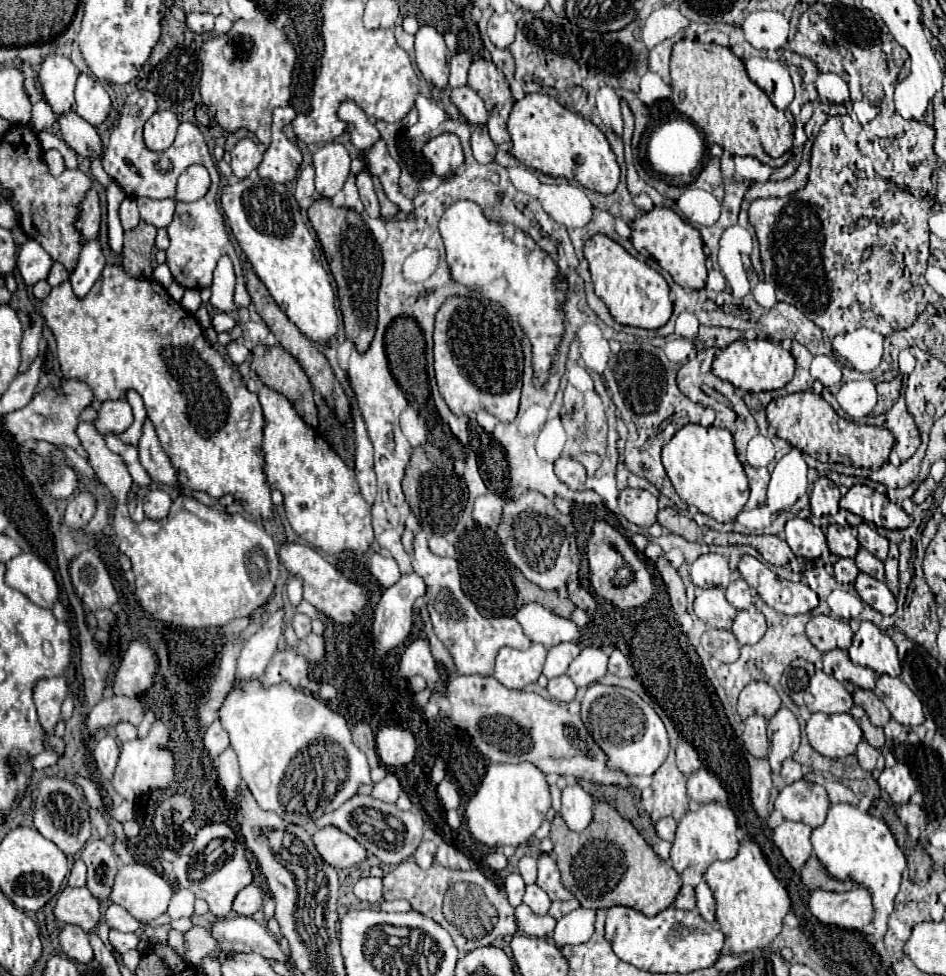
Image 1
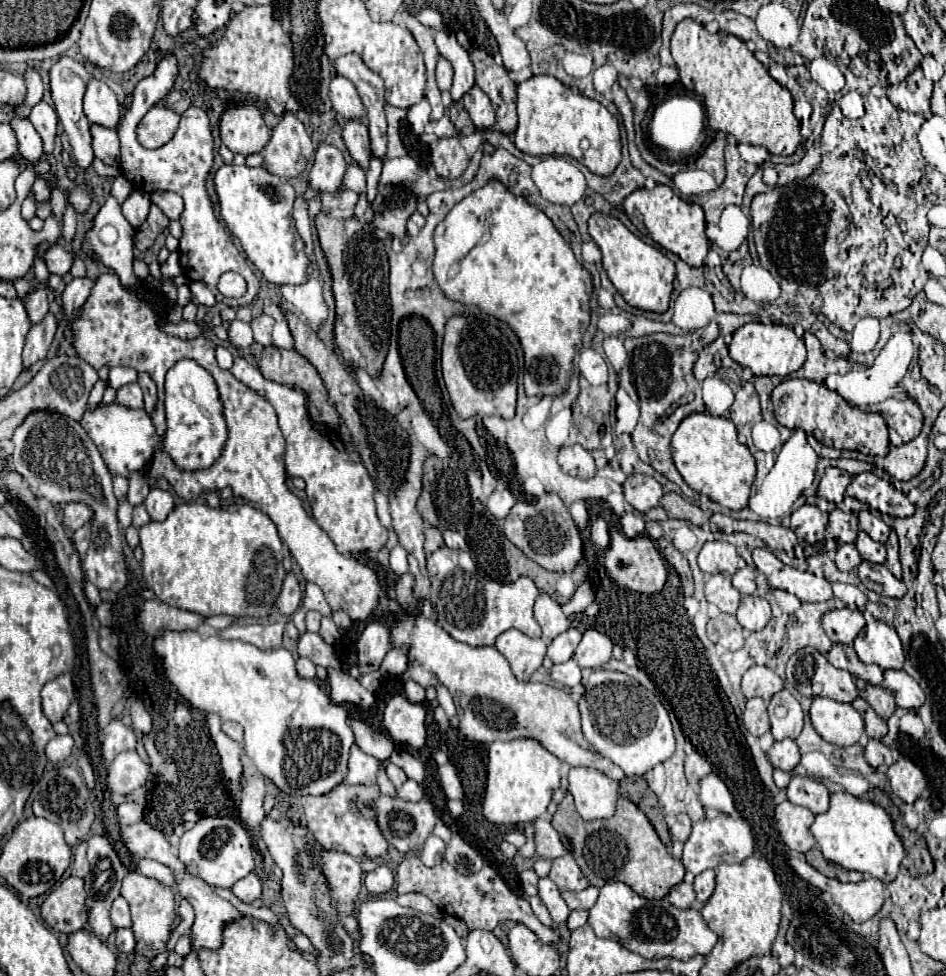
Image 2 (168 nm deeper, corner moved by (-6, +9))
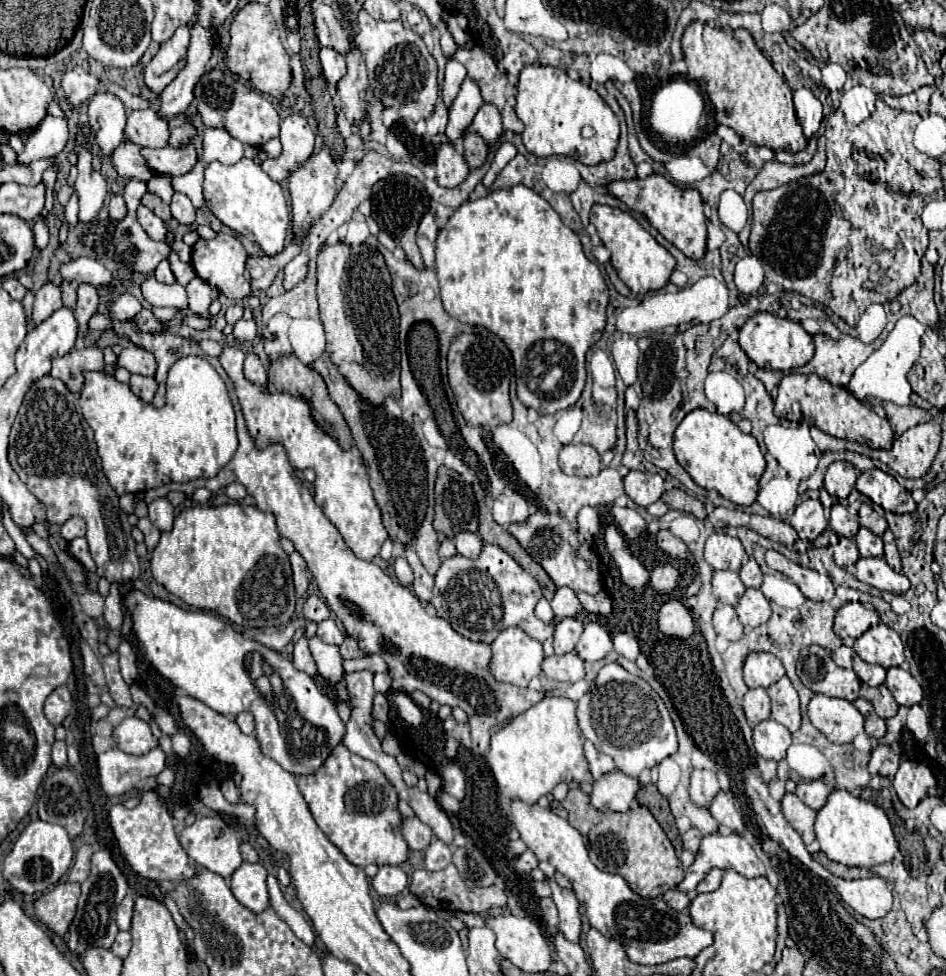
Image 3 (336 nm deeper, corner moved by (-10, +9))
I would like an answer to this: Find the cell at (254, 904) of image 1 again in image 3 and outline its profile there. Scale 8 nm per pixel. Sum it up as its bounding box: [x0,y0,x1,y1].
[231,862,269,912]

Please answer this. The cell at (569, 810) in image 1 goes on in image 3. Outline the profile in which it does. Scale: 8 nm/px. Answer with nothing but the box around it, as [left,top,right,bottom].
[589,770,639,812]

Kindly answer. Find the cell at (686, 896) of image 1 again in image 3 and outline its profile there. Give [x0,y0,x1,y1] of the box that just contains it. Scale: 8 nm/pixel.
[663,888,691,910]

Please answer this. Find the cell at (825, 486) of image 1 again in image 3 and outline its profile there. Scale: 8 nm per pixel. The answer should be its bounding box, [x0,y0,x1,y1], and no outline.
[825,462,857,500]

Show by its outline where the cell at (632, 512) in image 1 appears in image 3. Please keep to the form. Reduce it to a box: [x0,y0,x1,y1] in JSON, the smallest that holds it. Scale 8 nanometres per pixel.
[625,470,665,508]

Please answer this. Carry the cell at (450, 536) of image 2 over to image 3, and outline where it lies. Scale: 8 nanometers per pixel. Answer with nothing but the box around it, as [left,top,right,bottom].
[455,532,481,558]

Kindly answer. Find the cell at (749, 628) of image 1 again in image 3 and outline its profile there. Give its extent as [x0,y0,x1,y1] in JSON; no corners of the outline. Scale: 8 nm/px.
[735,588,771,628]

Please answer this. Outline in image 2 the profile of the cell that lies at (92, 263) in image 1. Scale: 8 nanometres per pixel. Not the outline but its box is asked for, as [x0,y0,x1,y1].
[63,278,95,320]

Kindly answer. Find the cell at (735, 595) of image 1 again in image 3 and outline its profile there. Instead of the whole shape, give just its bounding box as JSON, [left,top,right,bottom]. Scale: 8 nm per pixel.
[741,558,761,588]

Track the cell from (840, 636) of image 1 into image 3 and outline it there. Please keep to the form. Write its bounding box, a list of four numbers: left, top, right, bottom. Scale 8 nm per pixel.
[833,602,873,638]

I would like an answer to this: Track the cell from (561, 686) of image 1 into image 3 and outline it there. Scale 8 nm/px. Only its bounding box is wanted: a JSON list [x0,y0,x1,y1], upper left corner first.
[543,652,585,682]

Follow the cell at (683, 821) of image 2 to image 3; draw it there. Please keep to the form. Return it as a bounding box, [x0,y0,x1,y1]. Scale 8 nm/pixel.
[681,828,703,854]

